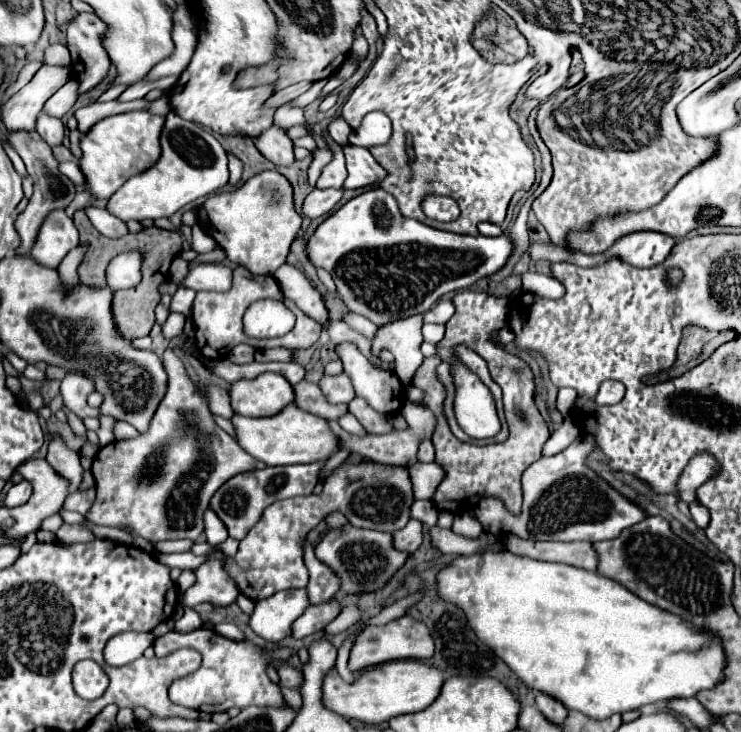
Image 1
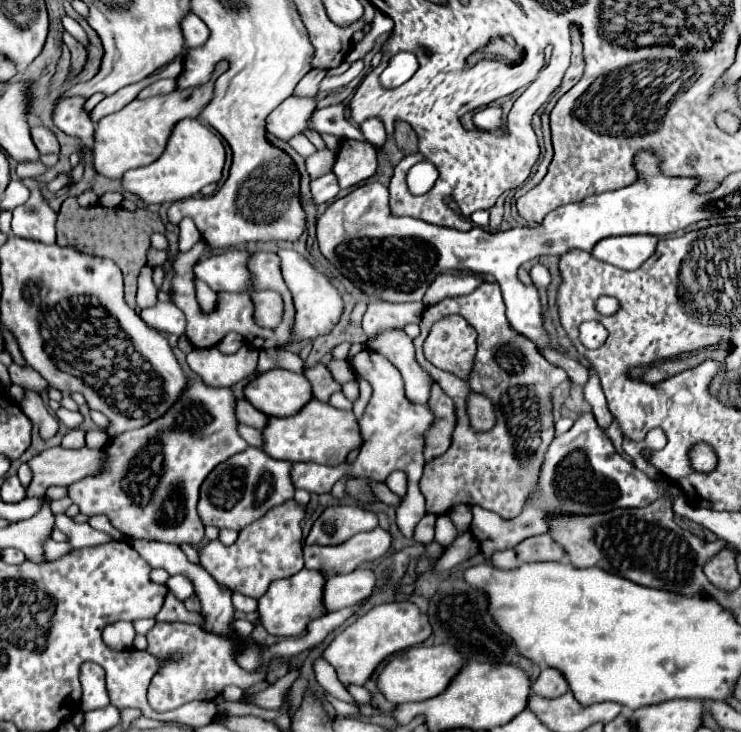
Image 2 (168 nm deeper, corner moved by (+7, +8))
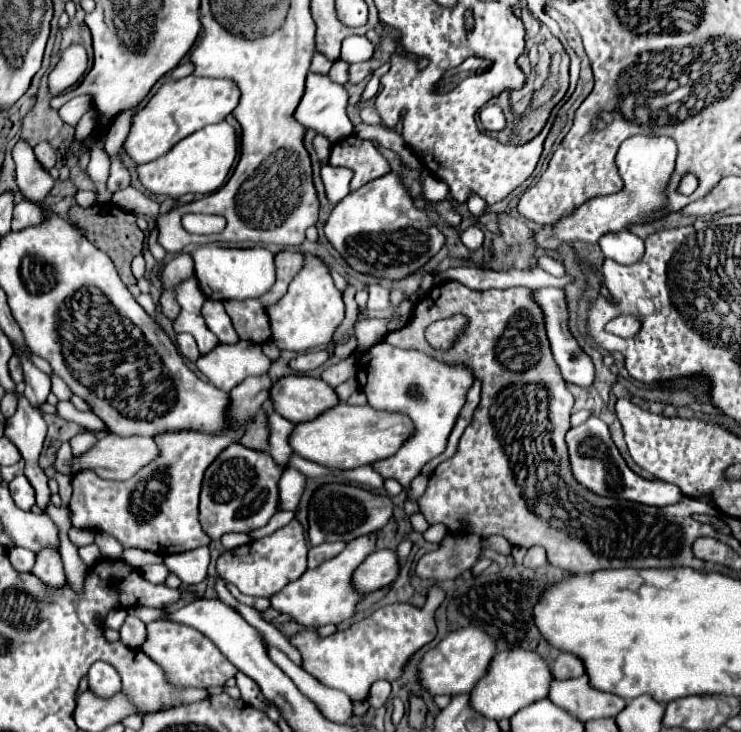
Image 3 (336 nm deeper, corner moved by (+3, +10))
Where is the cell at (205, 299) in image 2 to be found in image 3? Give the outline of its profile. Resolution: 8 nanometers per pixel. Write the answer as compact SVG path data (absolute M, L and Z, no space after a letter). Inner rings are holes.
M207 299L203 303L203 319L221 343L237 343L239 341L239 335L235 333L233 325L231 325L231 319L225 313L225 307L223 307L221 301Z

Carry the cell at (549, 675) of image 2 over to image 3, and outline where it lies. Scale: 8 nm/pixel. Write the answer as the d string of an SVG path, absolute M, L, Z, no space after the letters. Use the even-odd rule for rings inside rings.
M561 653L553 667L551 667L551 675L553 679L567 679L567 677L581 677L585 673L585 667L583 663L575 657L575 655L569 655L569 653Z

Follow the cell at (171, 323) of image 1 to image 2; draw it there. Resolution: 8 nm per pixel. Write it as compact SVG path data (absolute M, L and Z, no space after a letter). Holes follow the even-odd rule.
M143 267L139 273L139 291L137 291L137 305L143 307L153 307L157 303L157 287L151 281L151 267Z

